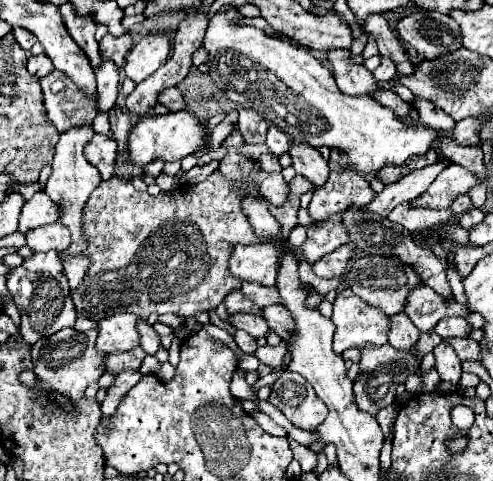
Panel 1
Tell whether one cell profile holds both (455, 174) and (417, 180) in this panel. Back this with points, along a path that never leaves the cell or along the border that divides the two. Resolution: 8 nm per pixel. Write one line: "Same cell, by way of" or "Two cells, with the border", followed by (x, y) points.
Two cells, with the border (412, 203), (412, 201), (415, 201), (419, 196), (427, 192), (435, 178), (452, 163)

